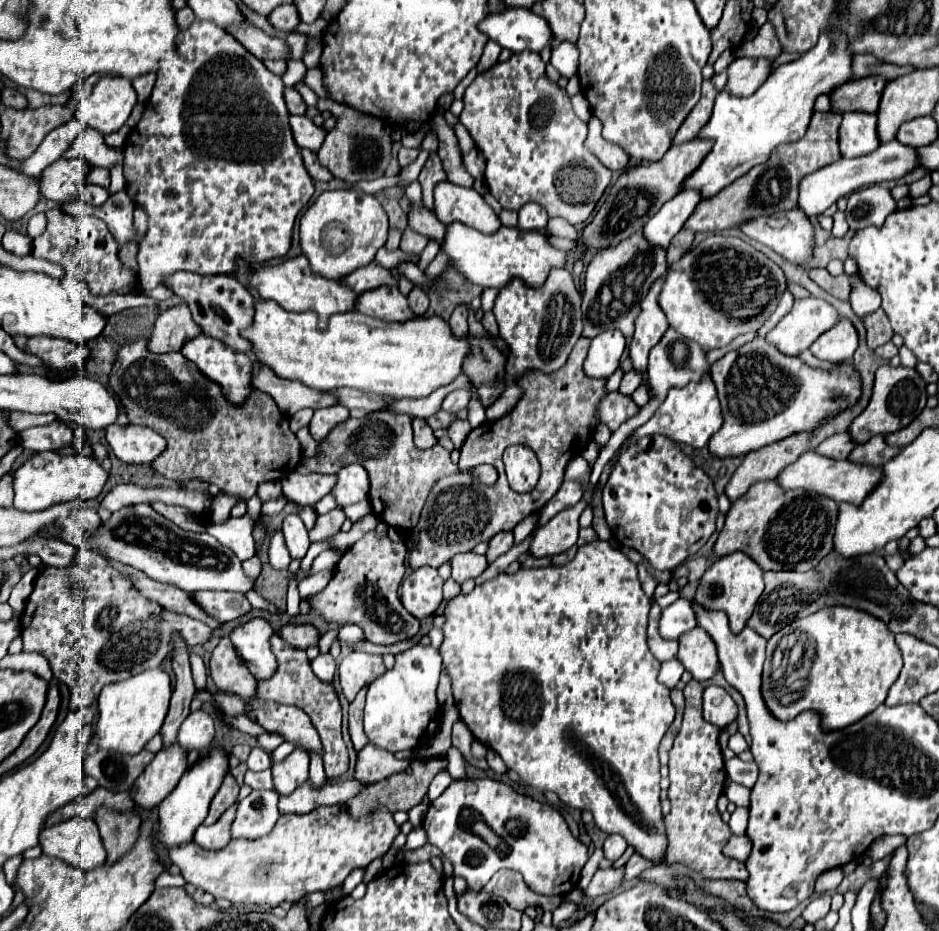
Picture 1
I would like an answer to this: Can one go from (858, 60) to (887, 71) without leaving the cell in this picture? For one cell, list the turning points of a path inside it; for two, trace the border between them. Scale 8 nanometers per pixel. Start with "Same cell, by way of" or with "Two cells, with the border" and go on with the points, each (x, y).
Same cell, by way of (873, 68)

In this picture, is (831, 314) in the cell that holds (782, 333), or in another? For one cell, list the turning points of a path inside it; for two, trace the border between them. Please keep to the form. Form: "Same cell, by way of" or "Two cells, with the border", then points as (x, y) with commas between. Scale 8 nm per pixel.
Same cell, by way of (806, 320)

